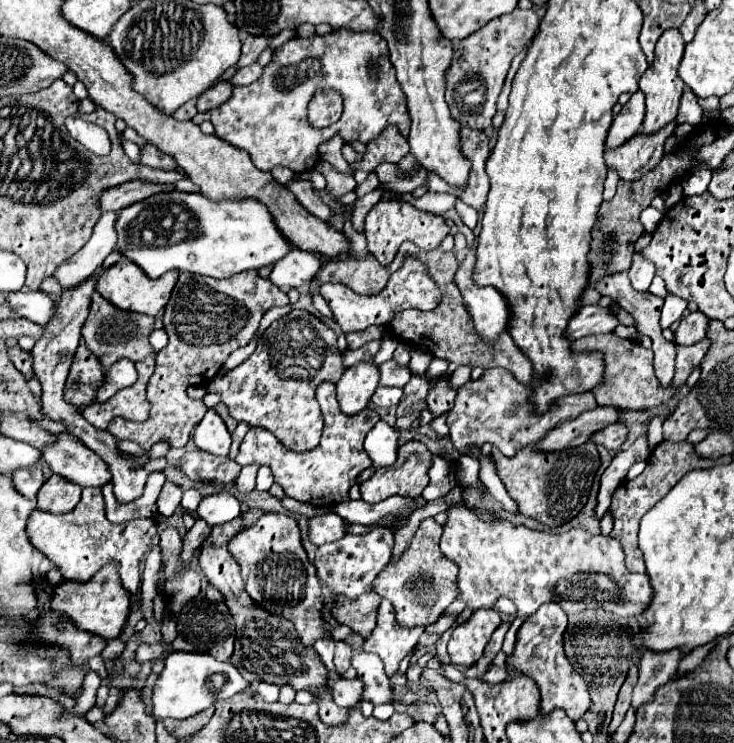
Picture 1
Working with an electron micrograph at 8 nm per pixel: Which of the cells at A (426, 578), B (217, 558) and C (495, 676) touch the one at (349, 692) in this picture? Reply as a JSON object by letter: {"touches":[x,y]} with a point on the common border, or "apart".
{"A":"apart","B":{"touches":[332,696]},"C":"apart"}

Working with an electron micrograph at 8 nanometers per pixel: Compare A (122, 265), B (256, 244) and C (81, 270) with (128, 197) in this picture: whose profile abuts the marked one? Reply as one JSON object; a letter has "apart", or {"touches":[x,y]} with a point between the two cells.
{"A":"apart","B":{"touches":[146,198]},"C":{"touches":[110,211]}}

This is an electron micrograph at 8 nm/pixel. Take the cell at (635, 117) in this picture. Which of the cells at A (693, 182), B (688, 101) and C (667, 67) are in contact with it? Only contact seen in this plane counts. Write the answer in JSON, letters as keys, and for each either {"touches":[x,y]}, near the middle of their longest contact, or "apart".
{"A":"apart","B":"apart","C":{"touches":[645,108]}}

